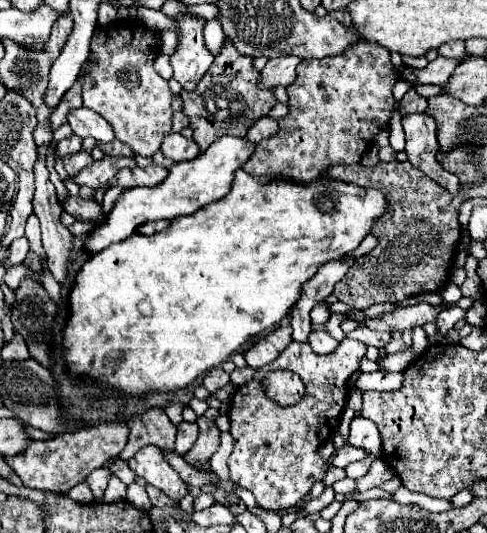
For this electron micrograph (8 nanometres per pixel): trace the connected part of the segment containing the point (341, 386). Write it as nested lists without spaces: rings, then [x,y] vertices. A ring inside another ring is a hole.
[[[345,337],[339,343],[339,347],[327,355],[315,353],[309,343],[291,341],[291,345],[275,361],[271,361],[271,365],[259,367],[249,383],[235,389],[235,393],[231,397],[231,407],[229,407],[231,435],[233,435],[233,453],[229,457],[229,471],[237,485],[241,485],[243,489],[247,489],[255,495],[261,509],[265,509],[265,511],[289,509],[289,507],[297,505],[311,491],[313,483],[317,483],[325,477],[327,467],[317,451],[333,435],[333,431],[337,427],[339,415],[345,409],[345,401],[347,401],[347,393],[349,393],[347,381],[359,369],[359,361],[365,357],[365,351],[367,351],[365,343],[353,341],[349,337]],[[285,367],[291,367],[291,371],[295,371],[307,387],[307,393],[297,403],[297,407],[279,407],[273,401],[269,401],[261,389],[263,375],[267,375],[269,371],[275,371],[275,369],[285,369]]]

